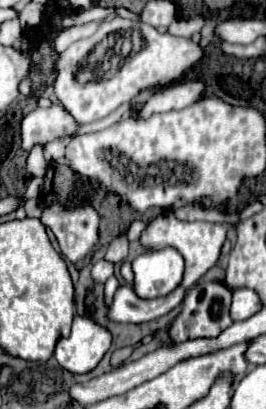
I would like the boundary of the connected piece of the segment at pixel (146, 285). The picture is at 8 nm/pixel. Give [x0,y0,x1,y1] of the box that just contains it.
[133,247,183,299]

